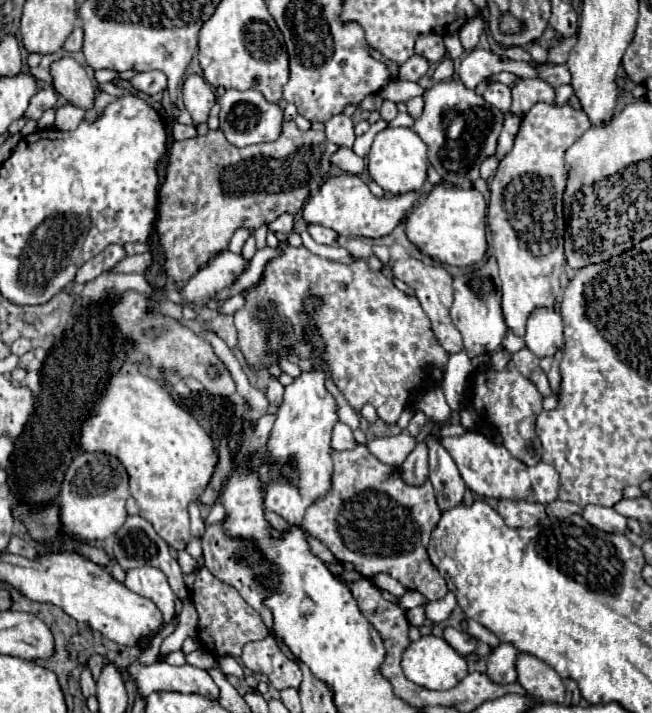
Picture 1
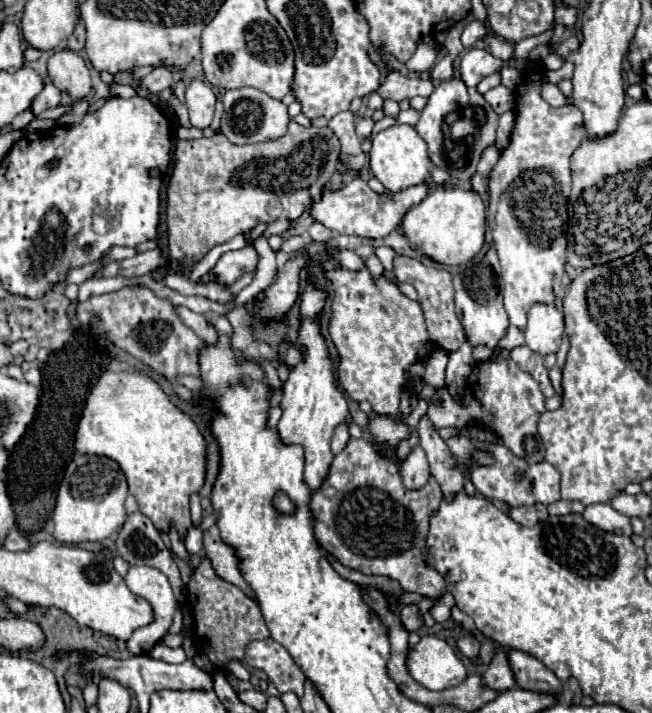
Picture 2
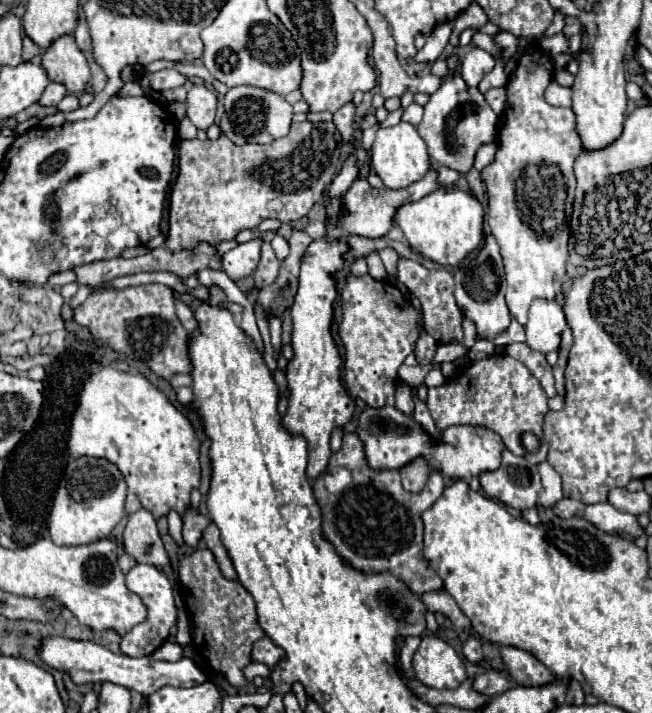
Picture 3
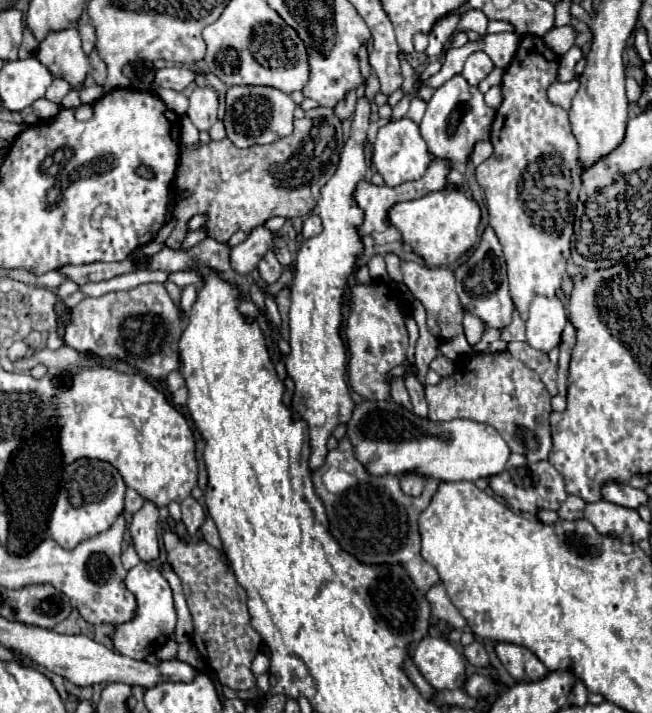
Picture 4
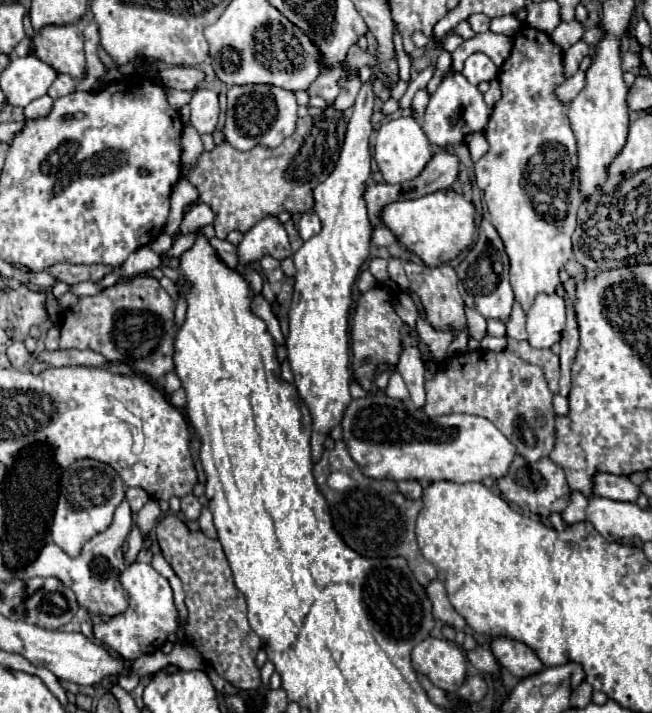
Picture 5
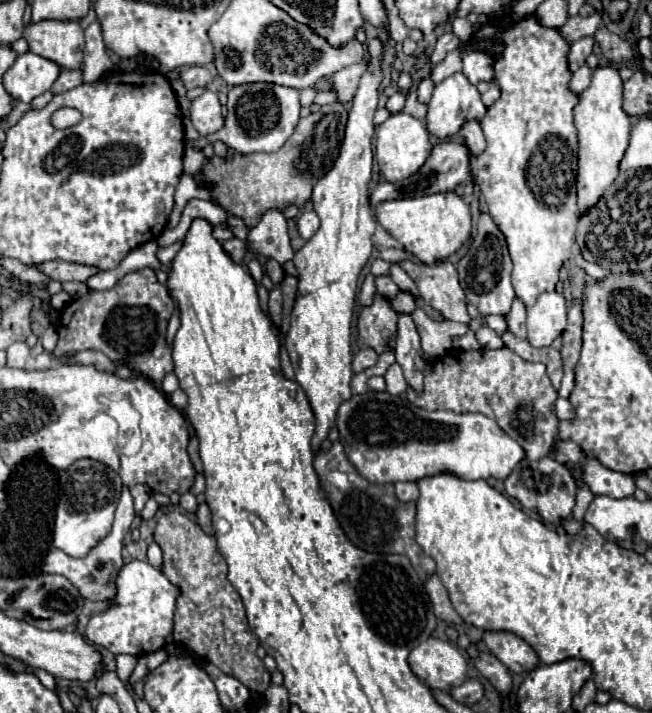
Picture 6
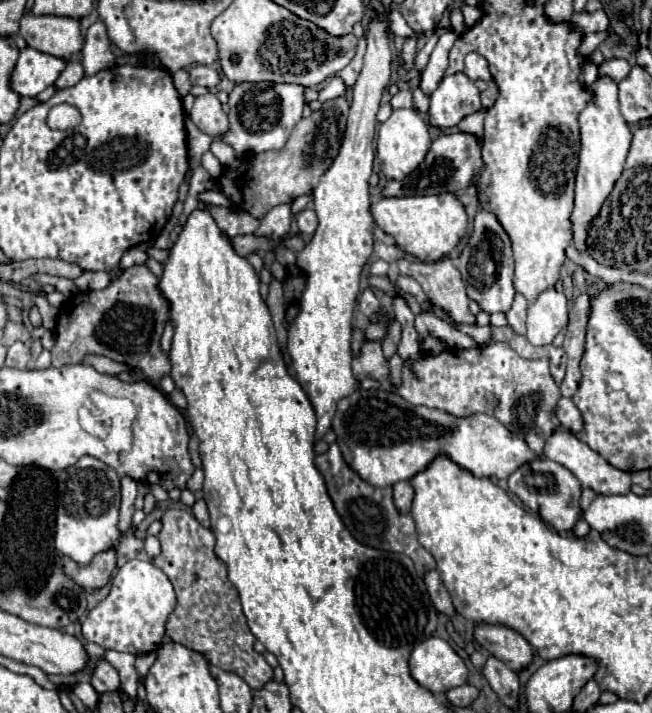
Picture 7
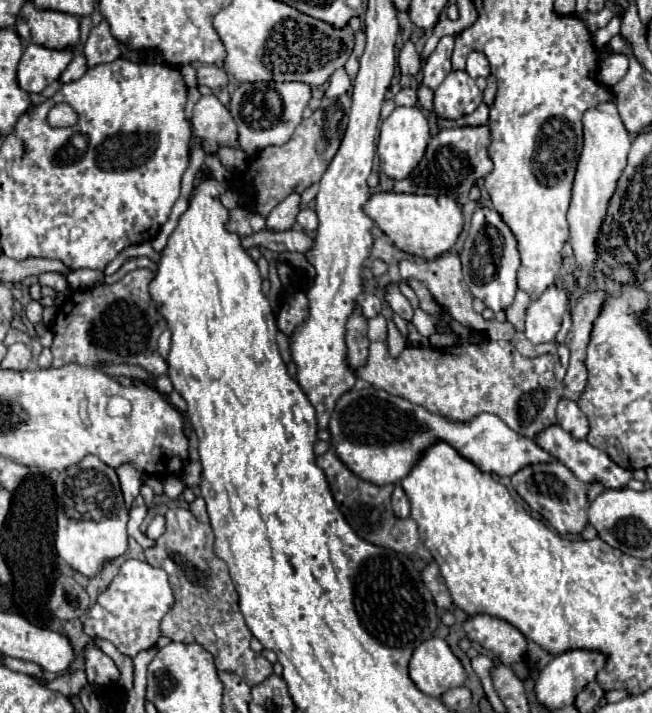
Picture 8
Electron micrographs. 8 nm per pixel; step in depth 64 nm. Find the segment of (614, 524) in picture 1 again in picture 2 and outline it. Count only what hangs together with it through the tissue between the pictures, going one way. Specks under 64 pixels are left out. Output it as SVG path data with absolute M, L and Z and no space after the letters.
M590 504L590 506L586 506L586 512L582 512L582 516L590 524L594 524L596 528L600 528L604 532L632 536L630 518L620 514L620 512L616 512L610 504Z

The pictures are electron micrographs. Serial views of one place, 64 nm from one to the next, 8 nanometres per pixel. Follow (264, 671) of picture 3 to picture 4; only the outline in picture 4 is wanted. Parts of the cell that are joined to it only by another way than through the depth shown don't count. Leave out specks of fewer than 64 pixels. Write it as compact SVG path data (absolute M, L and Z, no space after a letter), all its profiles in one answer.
M258 654L252 662L252 674L254 676L260 676L260 674L266 674L270 668L270 660L264 656L264 654Z

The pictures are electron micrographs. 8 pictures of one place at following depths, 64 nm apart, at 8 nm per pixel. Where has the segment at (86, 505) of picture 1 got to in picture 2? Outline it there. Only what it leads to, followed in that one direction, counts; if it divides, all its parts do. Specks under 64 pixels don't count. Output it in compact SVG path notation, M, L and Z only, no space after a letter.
M88 454L74 456L74 460L68 464L64 472L64 480L58 490L58 500L52 516L54 538L68 544L106 540L126 520L124 510L126 496L128 484L118 462L106 456L88 456Z

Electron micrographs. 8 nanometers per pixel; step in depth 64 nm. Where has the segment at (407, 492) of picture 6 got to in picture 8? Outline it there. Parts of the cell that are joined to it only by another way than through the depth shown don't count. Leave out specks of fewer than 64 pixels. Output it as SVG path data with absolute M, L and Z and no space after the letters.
M396 484L396 488L394 488L392 508L394 508L394 514L400 516L400 518L408 518L410 516L410 502L408 502L408 496L404 494L404 488L400 484Z

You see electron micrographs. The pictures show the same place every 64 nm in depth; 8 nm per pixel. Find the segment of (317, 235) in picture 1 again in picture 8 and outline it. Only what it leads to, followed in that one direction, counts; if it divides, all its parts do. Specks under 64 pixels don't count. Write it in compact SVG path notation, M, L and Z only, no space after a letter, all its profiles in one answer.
M302 208L302 210L298 212L298 218L296 218L296 222L298 222L298 226L300 226L302 230L306 230L306 232L312 232L312 230L316 230L316 226L318 226L316 212L314 212L314 210L310 210L310 208Z

